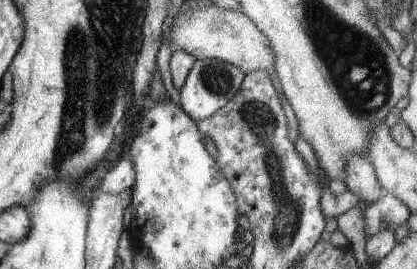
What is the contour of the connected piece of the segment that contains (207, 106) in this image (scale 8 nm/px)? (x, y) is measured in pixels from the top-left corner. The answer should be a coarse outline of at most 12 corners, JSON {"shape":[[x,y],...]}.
{"shape":[[196,59],[179,91],[195,122],[237,94],[246,74]]}

